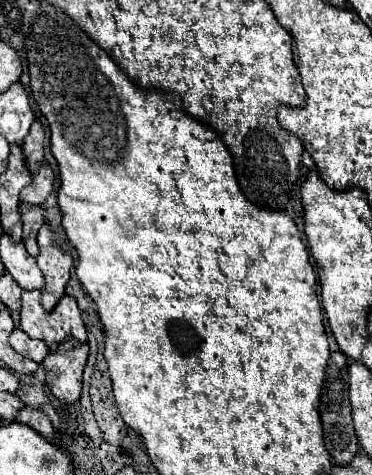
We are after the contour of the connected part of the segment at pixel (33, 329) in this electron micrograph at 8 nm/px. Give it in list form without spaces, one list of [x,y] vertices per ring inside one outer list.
[[[23,292],[21,300],[23,304],[19,312],[19,326],[27,336],[43,340],[51,350],[55,350],[67,338],[87,344],[87,330],[75,298],[63,296],[53,312],[43,310],[41,292]]]

